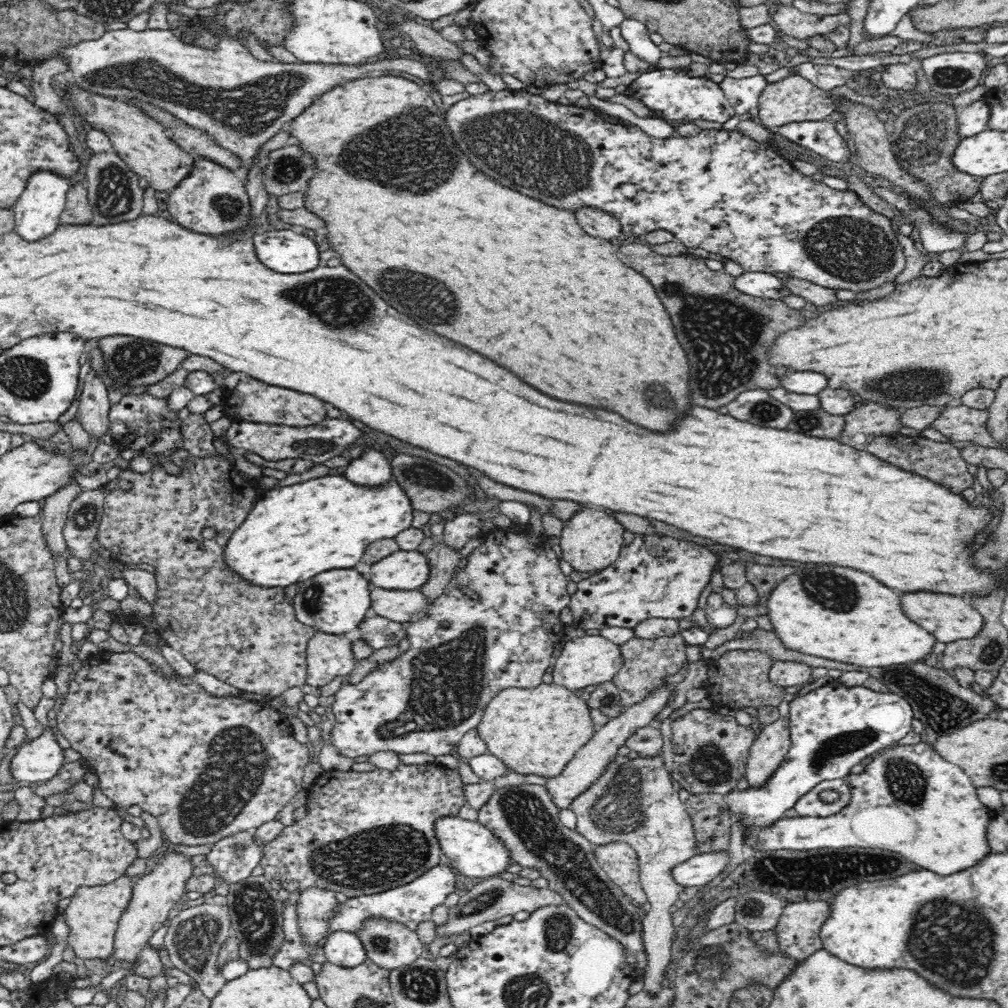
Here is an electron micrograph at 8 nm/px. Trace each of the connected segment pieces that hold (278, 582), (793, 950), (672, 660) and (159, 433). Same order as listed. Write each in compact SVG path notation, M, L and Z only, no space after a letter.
M322 476L322 478L312 478L312 480L306 480L302 484L292 484L287 486L276 487L275 489L265 490L262 496L259 498L254 506L254 510L250 512L245 518L245 521L232 533L230 540L226 543L225 559L227 565L235 572L239 574L244 580L251 582L251 584L258 584L266 587L285 587L288 584L296 584L296 582L302 582L302 580L308 580L324 570L332 570L332 568L354 568L366 546L374 540L380 539L394 539L397 534L400 534L403 530L412 527L414 508L412 507L412 501L408 499L404 488L400 488L396 484L396 480L386 480L388 484L382 486L382 488L366 488L366 486L356 486L352 484L350 480L346 480L344 476Z
M804 901L788 904L786 908L783 908L782 915L778 918L778 924L772 930L779 946L778 953L798 962L808 958L815 951L822 950L822 939L820 939L818 932L829 915L828 901Z
M679 632L673 634L673 636L664 636L661 638L656 638L655 640L643 640L642 638L632 638L628 640L626 644L620 646L620 650L623 656L622 668L618 671L618 674L613 678L613 683L618 687L619 697L620 697L620 707L622 710L631 707L632 705L638 704L654 688L662 686L664 683L664 678L666 676L672 676L672 674L678 673L678 670L682 668L682 664L686 661L686 648L687 643L683 640L683 637Z
M137 391L125 392L122 400L111 406L109 419L110 435L121 450L134 448L138 454L160 454L168 457L172 448L183 448L180 418L178 413L167 408L166 399L158 400L148 394L138 394Z

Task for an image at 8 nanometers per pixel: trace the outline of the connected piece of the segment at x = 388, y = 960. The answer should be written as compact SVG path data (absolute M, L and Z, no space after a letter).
M369 917L354 934L362 941L367 958L387 971L412 964L426 947L416 931L380 917Z

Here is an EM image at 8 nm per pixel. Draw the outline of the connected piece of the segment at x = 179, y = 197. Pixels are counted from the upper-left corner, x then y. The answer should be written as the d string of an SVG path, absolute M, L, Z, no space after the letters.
M200 156L190 174L168 193L167 210L180 226L194 232L228 234L246 226L250 214L249 194L237 171Z

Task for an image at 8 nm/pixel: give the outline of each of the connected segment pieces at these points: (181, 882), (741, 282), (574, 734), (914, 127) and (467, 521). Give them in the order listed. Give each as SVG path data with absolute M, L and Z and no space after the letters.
M167 851L164 860L147 876L134 879L133 892L128 907L122 912L116 932L114 932L114 946L112 954L102 958L106 965L134 962L140 950L146 946L148 940L163 926L168 919L168 913L179 903L182 894L186 893L185 885L192 877L193 866L184 854Z
M746 272L734 278L734 287L750 296L780 300L790 294L782 279L772 273Z
M542 683L536 686L536 688L512 687L500 690L500 692L486 704L486 708L484 712L482 712L482 718L480 718L480 722L478 722L475 729L478 731L480 739L486 743L487 752L492 753L496 758L501 758L506 763L506 766L513 772L518 772L518 774L536 774L536 776L544 776L544 778L548 779L558 776L558 774L564 770L568 762L570 762L570 759L577 753L577 750L582 748L596 731L592 719L590 719L587 702L580 699L579 693L554 683Z
M942 102L918 104L913 108L902 111L895 120L895 127L890 130L890 149L893 150L897 164L907 173L912 175L917 182L924 183L928 191L932 191L932 198L936 202L947 206L970 198L978 188L984 177L974 177L970 174L959 172L952 164L952 154L960 142L956 135L956 112L952 105Z
M459 511L452 520L444 525L443 533L437 541L448 545L454 551L460 552L472 536L482 533L480 528L482 523L476 514Z

